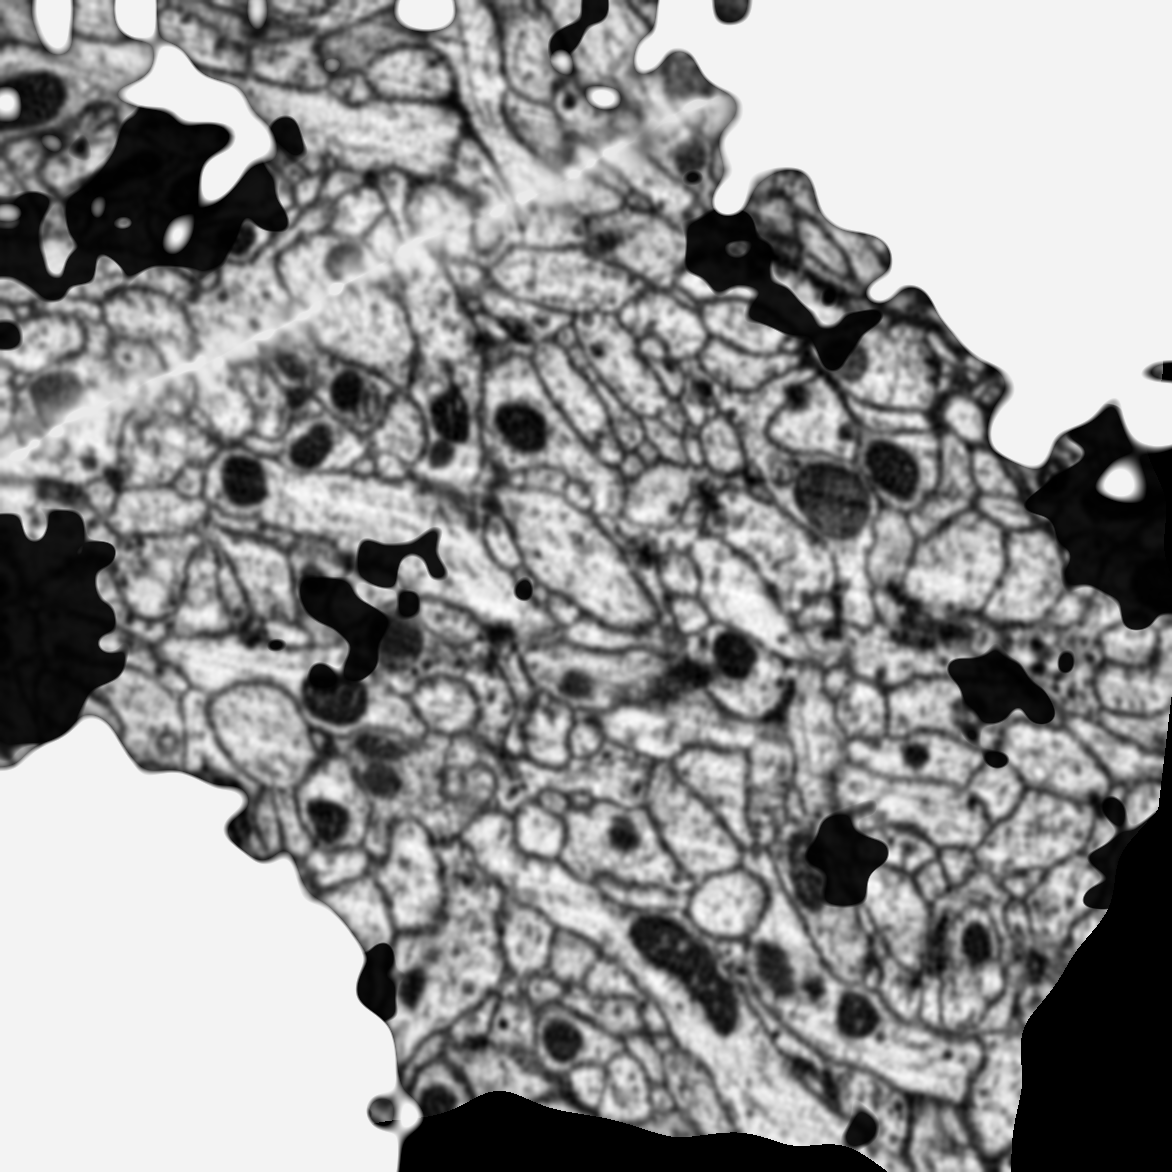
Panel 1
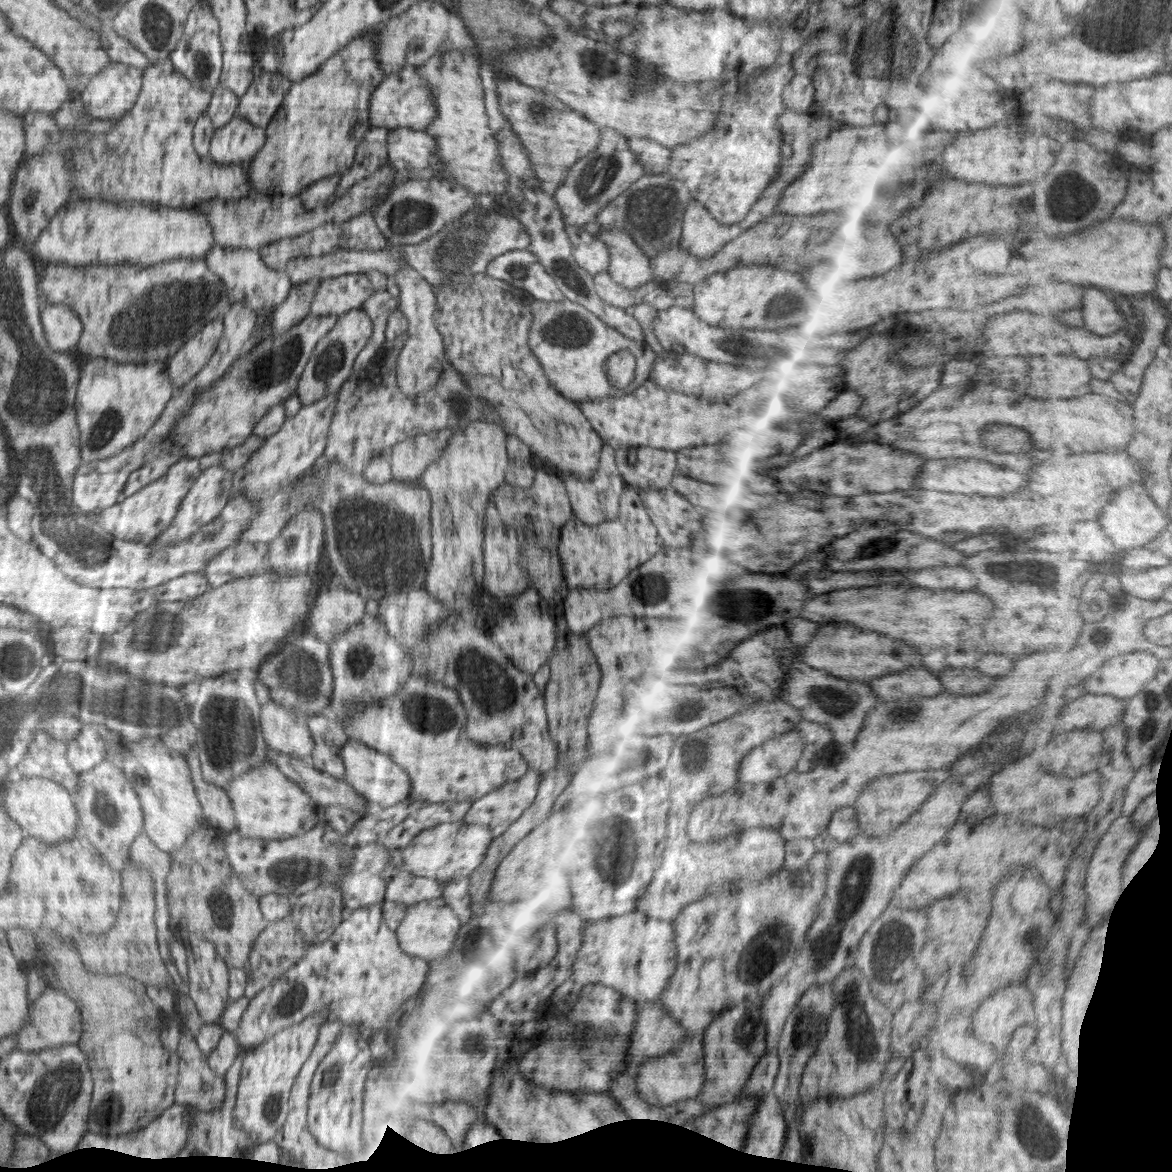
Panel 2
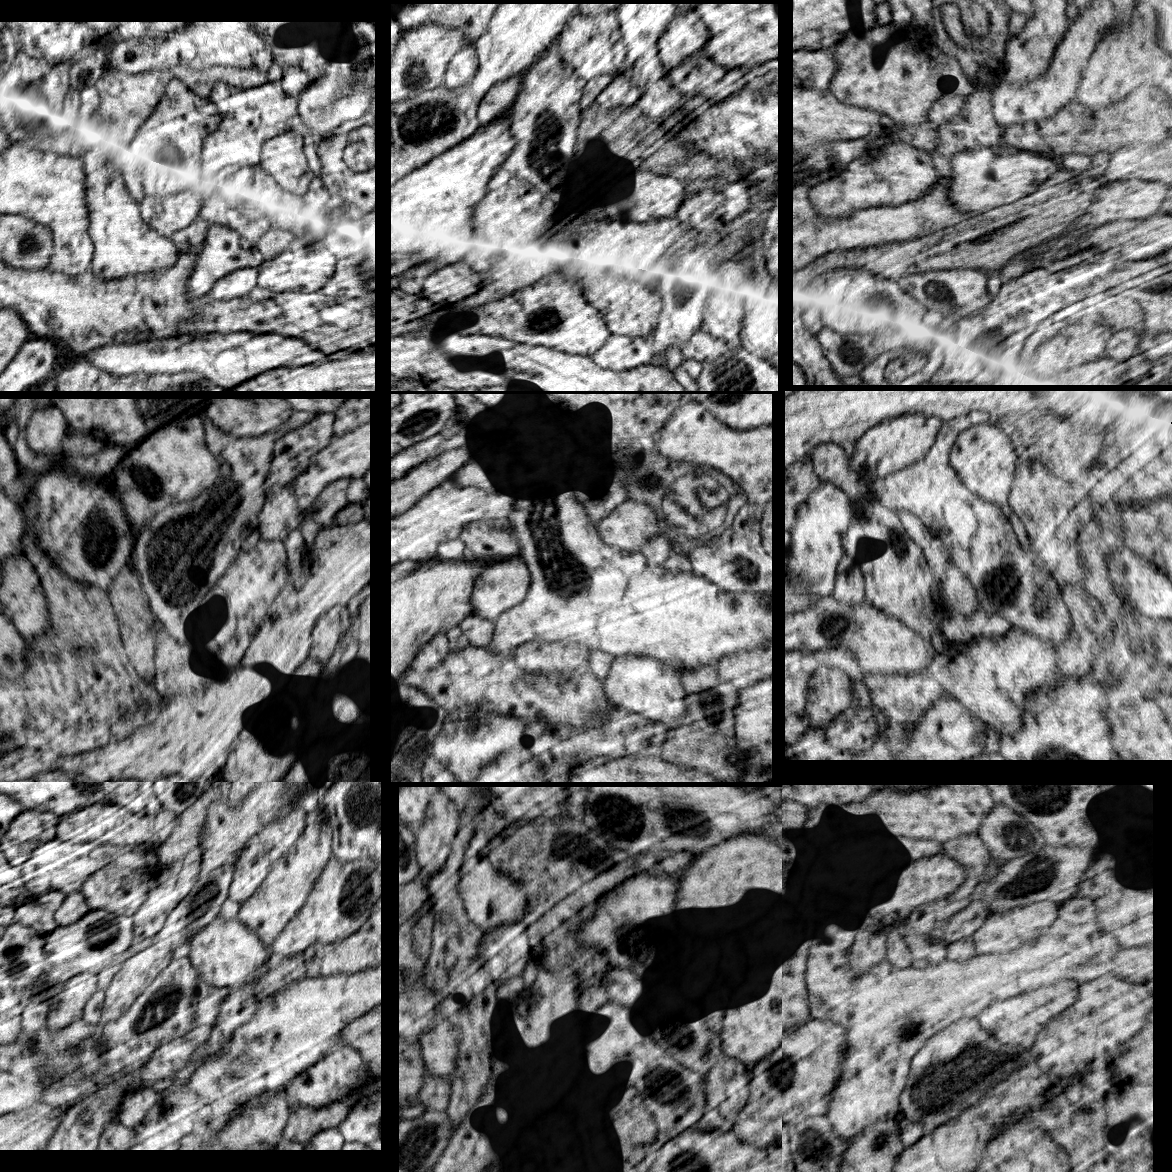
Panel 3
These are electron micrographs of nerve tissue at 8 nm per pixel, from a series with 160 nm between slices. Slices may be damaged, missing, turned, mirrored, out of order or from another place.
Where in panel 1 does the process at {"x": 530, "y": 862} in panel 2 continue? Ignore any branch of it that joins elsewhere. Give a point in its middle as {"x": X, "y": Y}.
{"x": 260, "y": 726}

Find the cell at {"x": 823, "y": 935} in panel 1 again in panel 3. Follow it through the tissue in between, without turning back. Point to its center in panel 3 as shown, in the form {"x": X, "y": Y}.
{"x": 203, "y": 904}

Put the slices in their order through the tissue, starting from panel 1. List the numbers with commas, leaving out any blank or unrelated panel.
1, 3, 2

